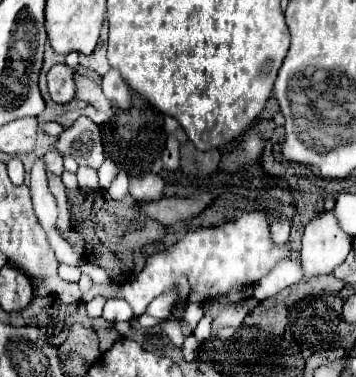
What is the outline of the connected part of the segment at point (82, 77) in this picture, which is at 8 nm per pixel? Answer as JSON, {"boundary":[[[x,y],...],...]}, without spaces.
{"boundary":[[[77,67],[75,69],[75,85],[77,85],[75,97],[79,101],[85,101],[99,111],[111,109],[113,103],[101,91],[101,75],[99,73],[85,69],[85,67]]]}

